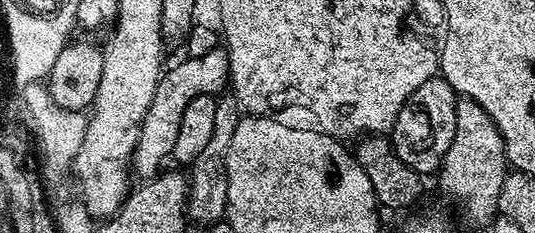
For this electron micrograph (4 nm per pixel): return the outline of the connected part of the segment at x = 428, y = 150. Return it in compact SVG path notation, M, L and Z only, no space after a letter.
M438 80L419 84L415 92L403 104L399 116L391 131L393 150L413 171L422 176L440 171L441 161L451 148L451 140L455 140L455 108L458 95L450 90L447 80Z

